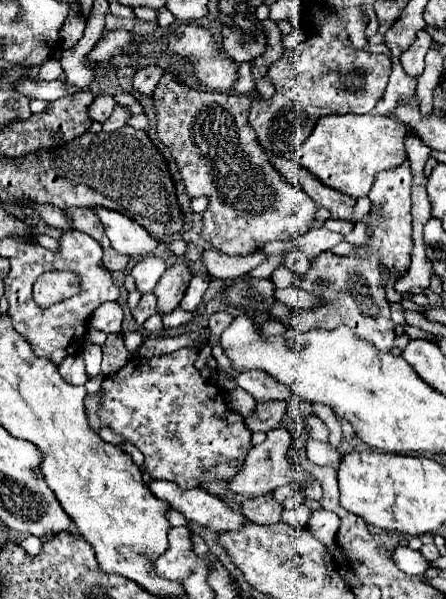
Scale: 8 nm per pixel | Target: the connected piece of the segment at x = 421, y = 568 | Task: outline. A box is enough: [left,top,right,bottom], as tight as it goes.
[394,546,430,576]

